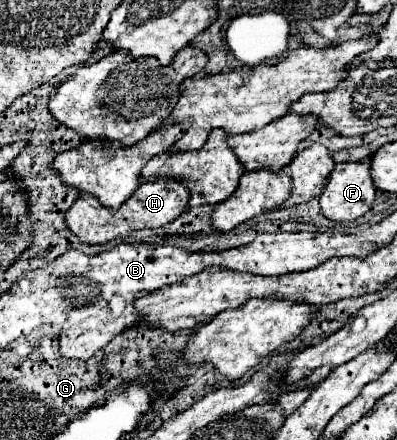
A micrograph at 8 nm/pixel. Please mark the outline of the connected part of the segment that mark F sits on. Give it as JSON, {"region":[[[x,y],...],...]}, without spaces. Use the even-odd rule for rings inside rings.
{"region":[[[345,161],[345,163],[337,163],[335,169],[331,171],[329,179],[327,179],[327,185],[321,193],[321,213],[331,219],[331,221],[337,221],[337,223],[343,223],[343,221],[355,221],[359,217],[363,217],[373,201],[375,201],[375,195],[377,195],[377,189],[373,187],[373,181],[371,181],[371,173],[369,173],[369,163],[367,161]]]}

